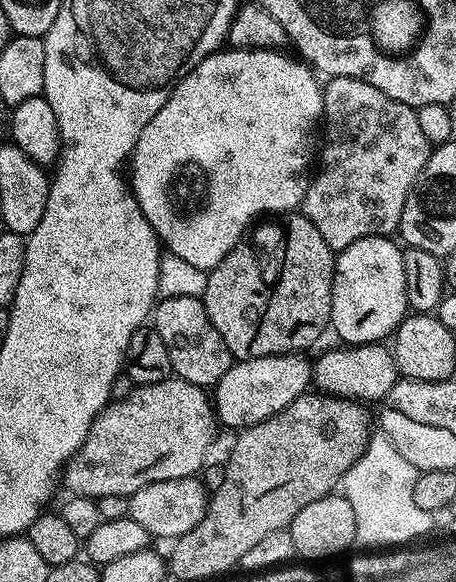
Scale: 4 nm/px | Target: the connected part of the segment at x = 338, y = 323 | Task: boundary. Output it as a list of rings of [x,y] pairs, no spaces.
[[[369,236],[352,242],[344,251],[337,253],[334,261],[330,322],[332,332],[342,339],[339,341],[343,345],[377,344],[385,341],[397,330],[399,322],[406,319],[408,315],[408,305],[404,294],[403,249],[397,243],[394,245],[394,242],[388,236]]]

